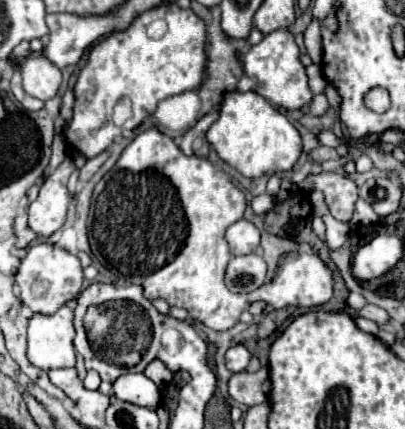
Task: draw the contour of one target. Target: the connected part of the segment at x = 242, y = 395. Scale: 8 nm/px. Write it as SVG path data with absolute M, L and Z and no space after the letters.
M260 368L256 374L248 372L232 374L228 380L228 394L244 406L262 404L266 400L266 394L262 392L262 384L266 380L268 380L268 368Z

